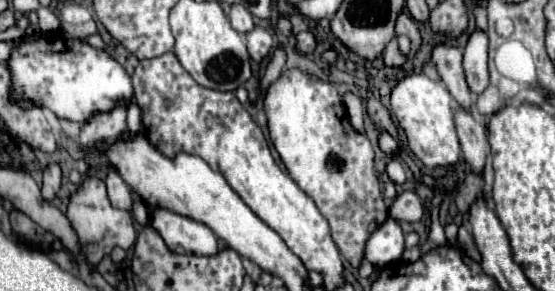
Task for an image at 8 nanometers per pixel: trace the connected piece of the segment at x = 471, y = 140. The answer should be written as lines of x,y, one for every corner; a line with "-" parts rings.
454,105
454,121
458,139
462,145
462,153
470,171
474,175
484,175
484,167
488,163
488,141
486,141
486,127
482,121
472,115
470,111

